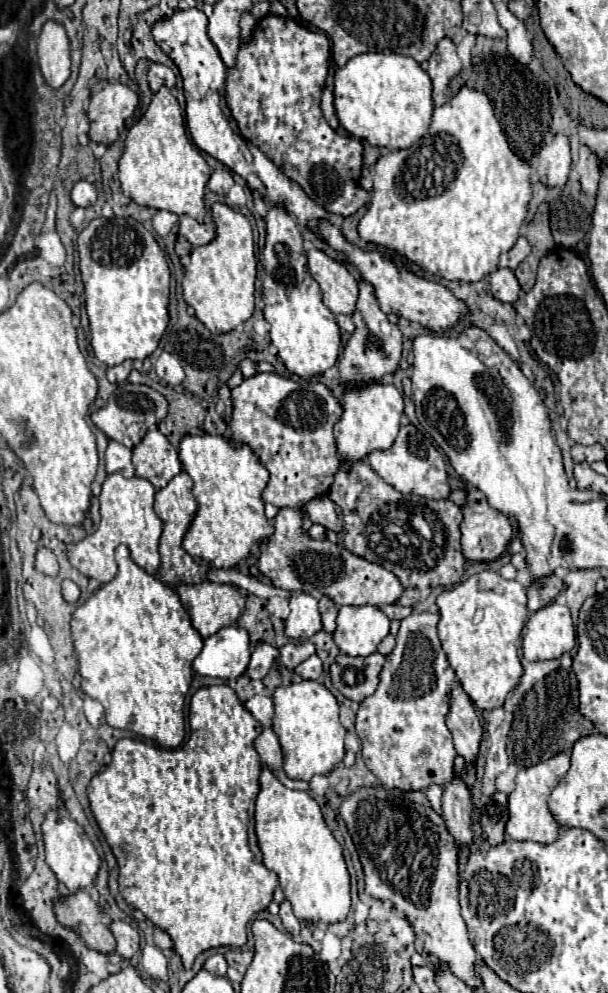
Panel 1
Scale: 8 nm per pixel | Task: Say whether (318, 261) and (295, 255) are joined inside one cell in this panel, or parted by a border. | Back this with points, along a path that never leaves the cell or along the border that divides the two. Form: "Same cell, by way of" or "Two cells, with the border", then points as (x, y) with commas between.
Two cells, with the border (305, 241), (309, 270), (321, 287), (323, 304), (336, 315)

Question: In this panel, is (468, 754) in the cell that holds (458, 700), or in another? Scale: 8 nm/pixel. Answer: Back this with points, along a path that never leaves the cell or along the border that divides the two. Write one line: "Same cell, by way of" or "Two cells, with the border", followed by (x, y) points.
Same cell, by way of (468, 710), (466, 743)

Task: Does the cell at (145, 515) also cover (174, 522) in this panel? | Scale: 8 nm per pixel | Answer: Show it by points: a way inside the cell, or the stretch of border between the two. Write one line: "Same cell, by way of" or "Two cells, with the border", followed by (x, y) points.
Two cells, with the border (156, 490), (154, 509), (164, 524), (163, 533), (159, 540), (161, 567), (157, 574)

